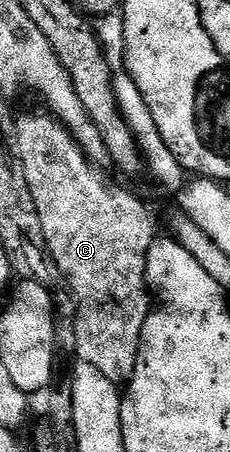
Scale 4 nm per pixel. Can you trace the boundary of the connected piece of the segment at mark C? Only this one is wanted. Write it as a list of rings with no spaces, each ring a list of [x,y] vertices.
[[[53,115],[17,116],[19,123],[20,148],[24,160],[25,176],[36,203],[41,228],[47,249],[56,261],[56,265],[65,275],[68,287],[74,290],[74,310],[77,358],[92,365],[108,381],[125,385],[134,376],[138,364],[140,337],[144,321],[152,310],[152,291],[148,286],[148,249],[156,242],[154,219],[150,211],[130,191],[122,187],[113,187],[105,179],[103,172],[90,162],[82,152],[70,130],[59,123]]]

